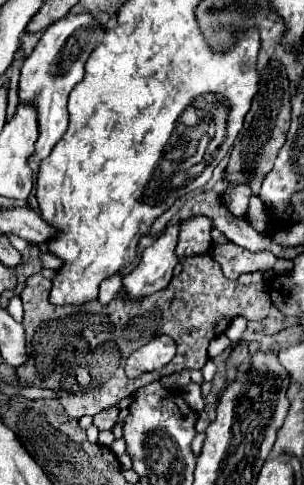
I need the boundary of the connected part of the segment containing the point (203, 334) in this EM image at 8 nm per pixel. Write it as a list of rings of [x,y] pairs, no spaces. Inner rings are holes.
[[[207,253],[185,257],[183,271],[175,275],[165,289],[139,301],[125,303],[123,291],[121,291],[117,299],[109,303],[107,307],[103,307],[99,301],[85,303],[81,307],[53,307],[49,303],[49,291],[51,291],[51,281],[45,279],[41,273],[37,273],[27,279],[25,289],[21,293],[21,301],[25,309],[23,327],[25,327],[25,337],[27,337],[27,361],[21,367],[17,367],[17,379],[23,387],[43,387],[43,389],[53,391],[71,419],[81,419],[83,415],[93,417],[117,405],[117,401],[129,397],[133,391],[137,391],[137,387],[143,387],[145,383],[151,383],[163,375],[171,375],[181,369],[203,369],[211,339],[215,339],[227,329],[229,319],[241,315],[251,321],[261,321],[263,317],[267,317],[269,307],[271,307],[269,289],[263,283],[241,285],[239,281],[227,279],[221,271],[221,265]],[[155,333],[169,335],[177,345],[177,355],[171,359],[167,367],[163,367],[157,373],[149,373],[141,379],[127,379],[123,371],[127,357],[135,349],[143,347],[149,341],[149,335],[155,335]]]

